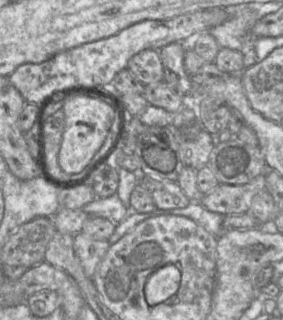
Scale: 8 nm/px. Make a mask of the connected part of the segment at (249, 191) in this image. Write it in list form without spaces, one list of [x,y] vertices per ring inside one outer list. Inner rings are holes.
[[[265,174],[256,176],[244,185],[219,184],[204,194],[200,204],[207,210],[224,216],[248,213],[254,196],[266,190],[265,184]]]

